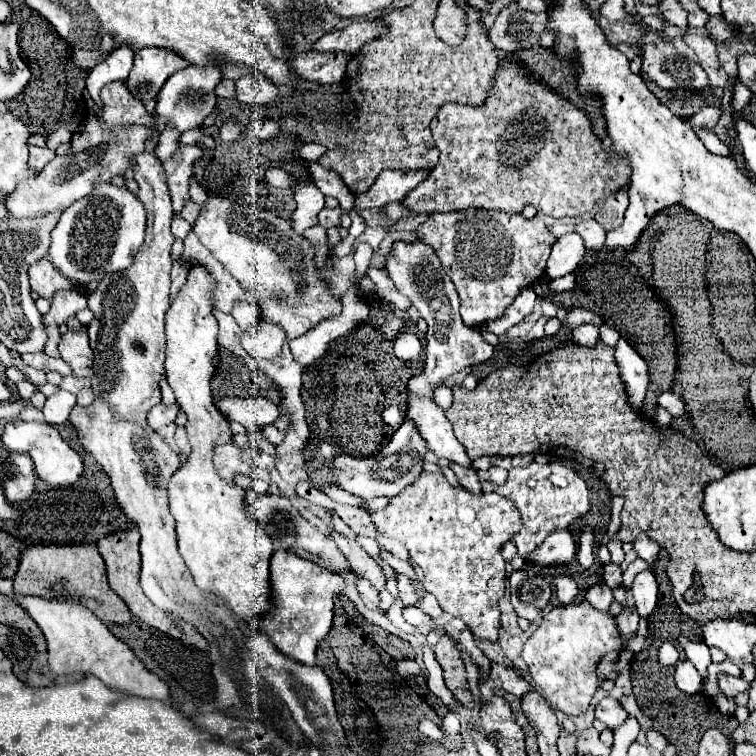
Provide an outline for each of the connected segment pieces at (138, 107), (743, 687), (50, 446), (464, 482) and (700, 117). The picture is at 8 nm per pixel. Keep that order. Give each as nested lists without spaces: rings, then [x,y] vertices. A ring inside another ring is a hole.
[[[115,80],[105,84],[101,88],[101,100],[105,106],[105,114],[101,118],[105,128],[119,128],[125,124],[153,126],[151,114],[137,98],[133,98],[133,94],[129,94],[125,80]]]
[[[719,676],[719,688],[723,690],[725,696],[735,698],[741,692],[749,690],[749,682],[745,682],[743,678],[733,678],[733,676]]]
[[[11,420],[5,424],[5,432],[1,436],[3,444],[11,452],[27,454],[33,464],[37,476],[49,484],[49,486],[71,486],[79,480],[83,474],[83,460],[79,454],[61,438],[61,434],[47,422],[23,422],[23,420]]]
[[[451,464],[451,468],[453,468],[453,472],[457,474],[457,478],[459,478],[459,482],[461,482],[461,486],[463,486],[465,490],[469,490],[471,494],[483,492],[483,490],[481,490],[481,482],[479,482],[475,470],[465,468],[465,466],[459,466],[459,464]]]
[[[707,107],[703,108],[697,114],[693,115],[688,124],[690,127],[695,126],[701,127],[708,131],[713,132],[715,124],[718,122],[722,115],[723,111],[721,108],[717,107]]]

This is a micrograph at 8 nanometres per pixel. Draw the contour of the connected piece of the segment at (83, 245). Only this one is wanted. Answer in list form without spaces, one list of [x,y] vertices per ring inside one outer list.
[[[113,184],[97,186],[97,190],[73,202],[59,218],[51,232],[49,260],[69,280],[79,284],[95,284],[105,274],[127,270],[145,238],[145,210],[141,200],[127,188]]]

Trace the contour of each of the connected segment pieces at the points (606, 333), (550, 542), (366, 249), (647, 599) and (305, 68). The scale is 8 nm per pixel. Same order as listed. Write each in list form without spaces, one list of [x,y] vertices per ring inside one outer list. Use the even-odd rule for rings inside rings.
[[[603,324],[603,326],[599,328],[599,332],[601,332],[601,340],[603,340],[605,344],[609,344],[609,346],[615,346],[615,344],[617,344],[619,332],[617,332],[615,328],[609,328],[607,324]]]
[[[555,530],[525,560],[534,564],[567,564],[575,558],[575,554],[575,534],[571,530]]]
[[[360,243],[355,250],[354,260],[356,263],[356,273],[365,273],[370,264],[370,259],[374,250],[366,243]]]
[[[643,570],[635,576],[633,580],[633,598],[635,598],[635,606],[637,606],[637,614],[641,618],[649,618],[655,602],[657,602],[657,582],[651,570]]]
[[[315,50],[299,52],[293,58],[293,70],[303,80],[313,80],[319,84],[335,84],[345,76],[345,66],[349,64],[349,54],[317,54]]]

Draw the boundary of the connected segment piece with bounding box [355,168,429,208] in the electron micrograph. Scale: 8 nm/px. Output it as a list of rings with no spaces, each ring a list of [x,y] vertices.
[[[383,170],[369,192],[355,198],[357,208],[381,208],[389,202],[401,202],[409,190],[421,184],[429,170]]]

